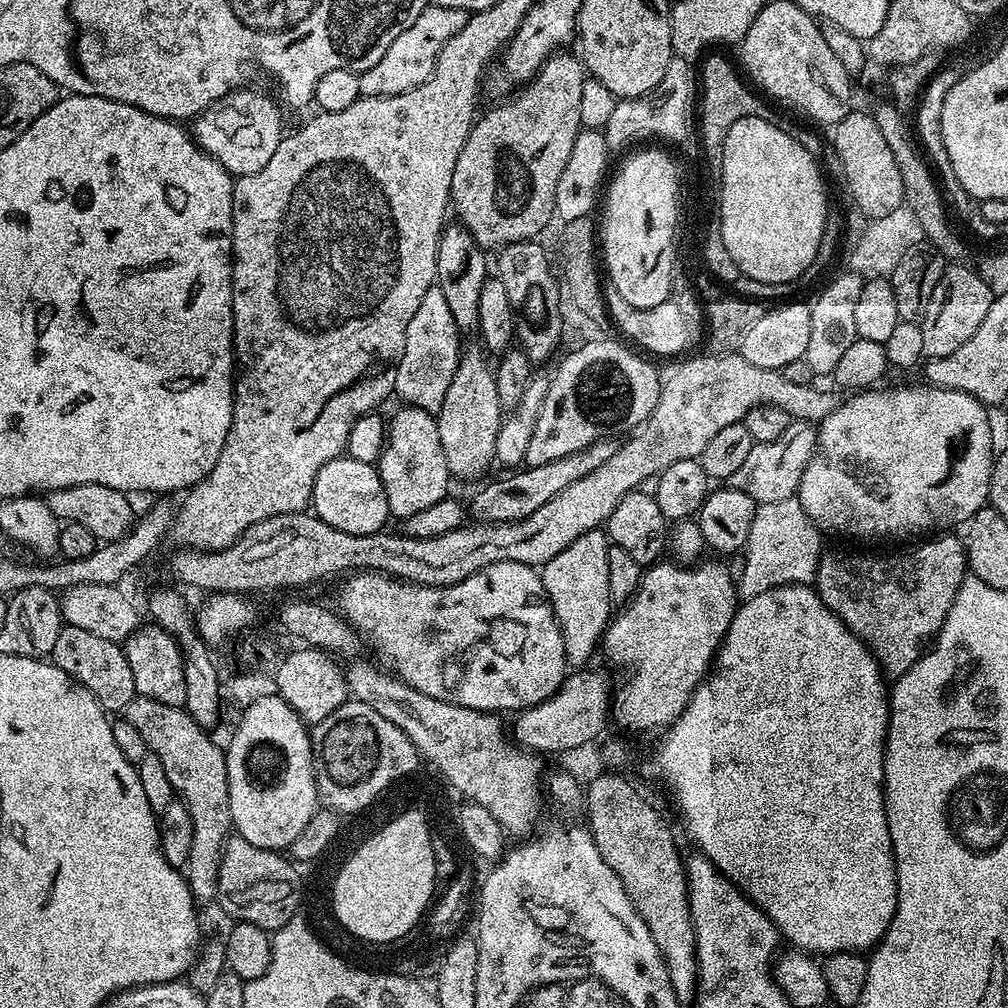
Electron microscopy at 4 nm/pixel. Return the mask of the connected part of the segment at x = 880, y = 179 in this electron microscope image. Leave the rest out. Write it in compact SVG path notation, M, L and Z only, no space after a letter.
M853 110L836 123L831 132L844 180L848 183L848 192L864 218L877 220L901 208L905 203L902 174L898 172L897 163L874 116Z

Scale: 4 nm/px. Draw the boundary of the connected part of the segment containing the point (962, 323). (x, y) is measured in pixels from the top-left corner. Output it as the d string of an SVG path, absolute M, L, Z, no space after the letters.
M949 263L942 278L938 278L938 286L934 286L934 298L930 298L930 306L926 306L924 319L919 323L925 357L937 360L946 354L954 354L954 350L958 350L958 346L962 346L962 342L968 341L974 330L982 326L982 318L986 318L990 310L994 299L990 286L975 267L967 268L965 264Z

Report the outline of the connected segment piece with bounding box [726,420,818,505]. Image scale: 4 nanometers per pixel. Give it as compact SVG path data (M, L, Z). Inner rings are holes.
M793 420L786 434L782 434L782 438L774 442L753 443L750 455L742 462L742 466L738 466L734 474L730 474L730 478L726 481L727 487L750 494L750 498L754 498L757 505L795 497L800 491L802 474L816 452L817 431L815 423Z

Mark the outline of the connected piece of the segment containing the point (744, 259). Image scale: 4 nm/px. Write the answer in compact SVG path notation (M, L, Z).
M757 116L738 118L730 126L730 134L726 134L718 179L722 242L730 252L733 265L758 282L792 284L799 276L803 277L816 261L824 229L830 223L824 180L811 150L772 120Z

